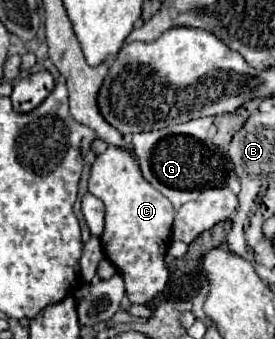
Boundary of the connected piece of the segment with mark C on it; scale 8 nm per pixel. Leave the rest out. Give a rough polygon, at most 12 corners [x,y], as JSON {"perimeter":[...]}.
{"perimeter":[[114,146],[88,192],[106,206],[100,236],[130,302],[168,282],[174,206]]}

